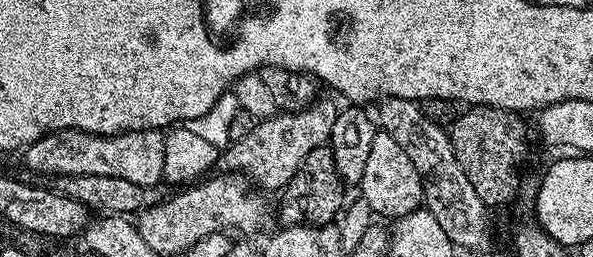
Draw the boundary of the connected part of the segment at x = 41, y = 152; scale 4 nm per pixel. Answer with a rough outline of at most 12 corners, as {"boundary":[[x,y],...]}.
{"boundary":[[65,128],[23,149],[41,176],[162,183],[165,132]]}

